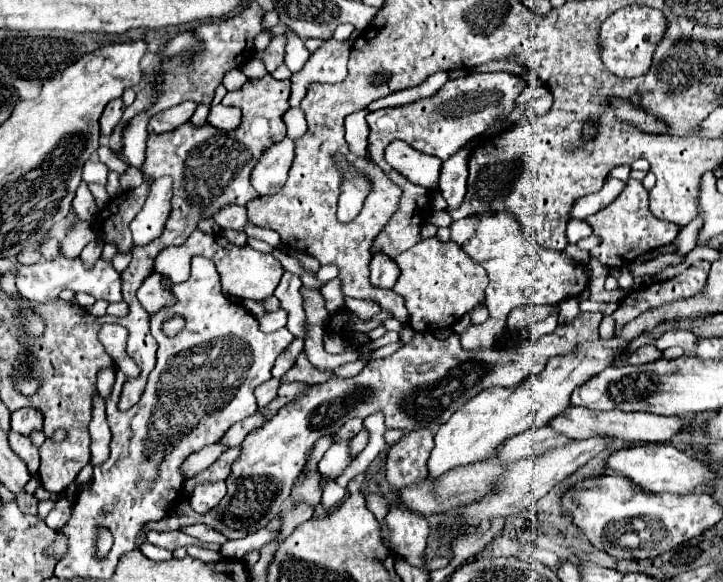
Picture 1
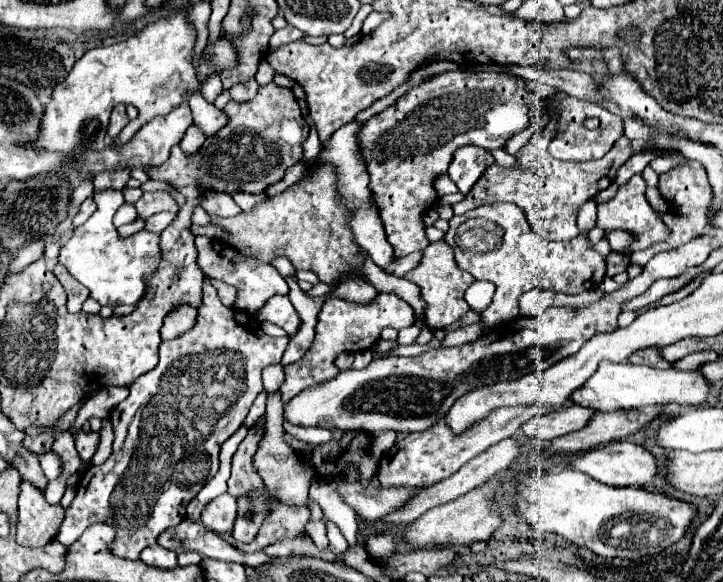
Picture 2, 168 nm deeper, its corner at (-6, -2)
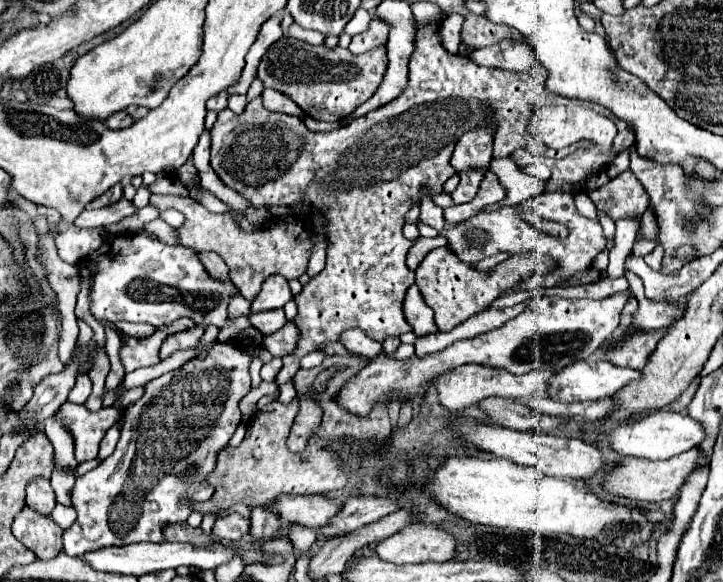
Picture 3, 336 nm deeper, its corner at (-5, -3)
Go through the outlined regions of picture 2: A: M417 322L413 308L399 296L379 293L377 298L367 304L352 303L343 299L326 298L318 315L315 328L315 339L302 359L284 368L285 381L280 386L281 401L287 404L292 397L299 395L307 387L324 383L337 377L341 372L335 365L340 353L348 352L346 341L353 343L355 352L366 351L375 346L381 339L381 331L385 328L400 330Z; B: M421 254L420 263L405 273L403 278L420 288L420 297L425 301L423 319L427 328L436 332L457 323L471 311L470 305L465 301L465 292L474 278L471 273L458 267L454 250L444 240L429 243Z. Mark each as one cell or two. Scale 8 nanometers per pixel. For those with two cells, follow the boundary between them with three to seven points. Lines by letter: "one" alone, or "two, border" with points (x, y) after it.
A: one
B: one

